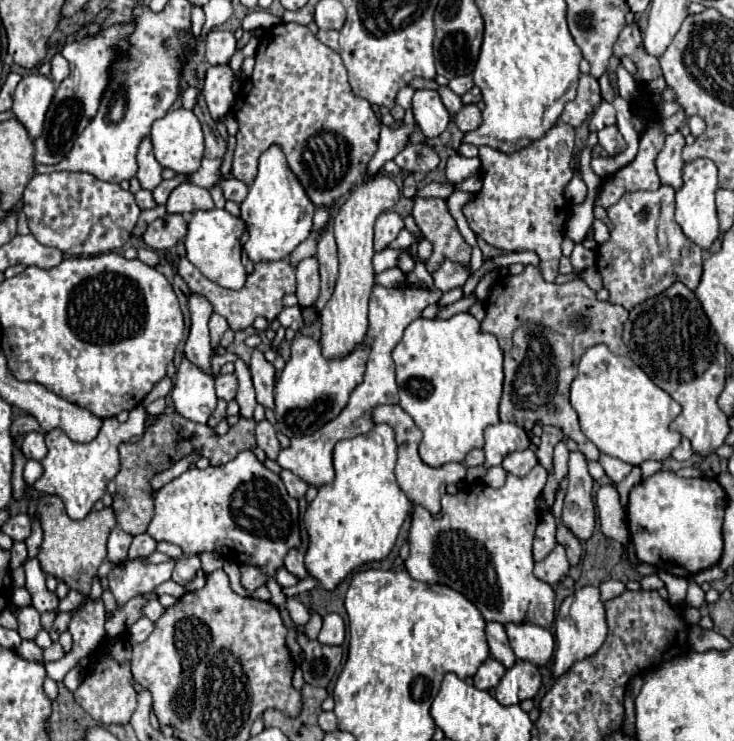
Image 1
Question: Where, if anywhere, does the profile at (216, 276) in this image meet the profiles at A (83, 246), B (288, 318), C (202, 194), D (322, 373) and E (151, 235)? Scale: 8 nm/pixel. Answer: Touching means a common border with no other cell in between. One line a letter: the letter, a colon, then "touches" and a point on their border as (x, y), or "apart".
A: apart
B: apart
C: touches (203, 209)
D: apart
E: touches (186, 233)

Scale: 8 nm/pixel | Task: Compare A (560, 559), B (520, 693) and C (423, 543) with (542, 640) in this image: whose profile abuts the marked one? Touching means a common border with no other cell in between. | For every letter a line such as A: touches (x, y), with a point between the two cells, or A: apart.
A: apart
B: touches (528, 661)
C: touches (528, 623)

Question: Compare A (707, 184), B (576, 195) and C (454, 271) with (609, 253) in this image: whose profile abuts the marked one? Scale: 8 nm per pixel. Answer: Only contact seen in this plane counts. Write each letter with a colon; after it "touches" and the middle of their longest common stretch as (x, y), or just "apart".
A: touches (681, 228)
B: apart
C: apart

